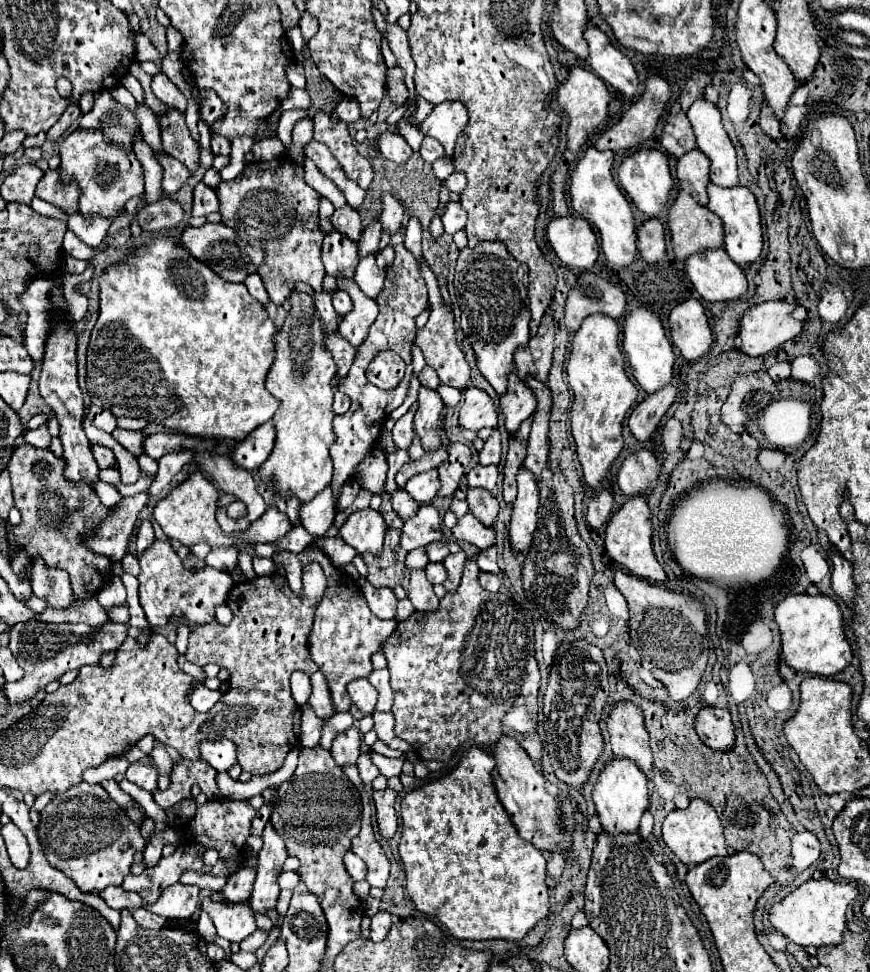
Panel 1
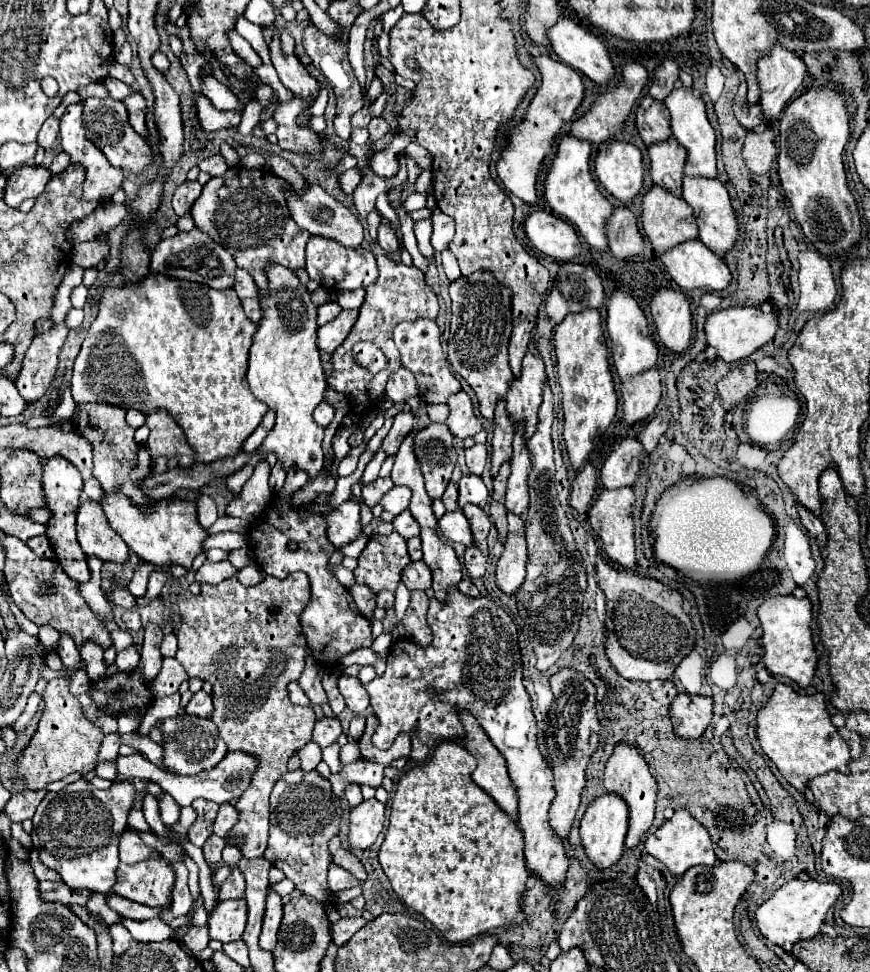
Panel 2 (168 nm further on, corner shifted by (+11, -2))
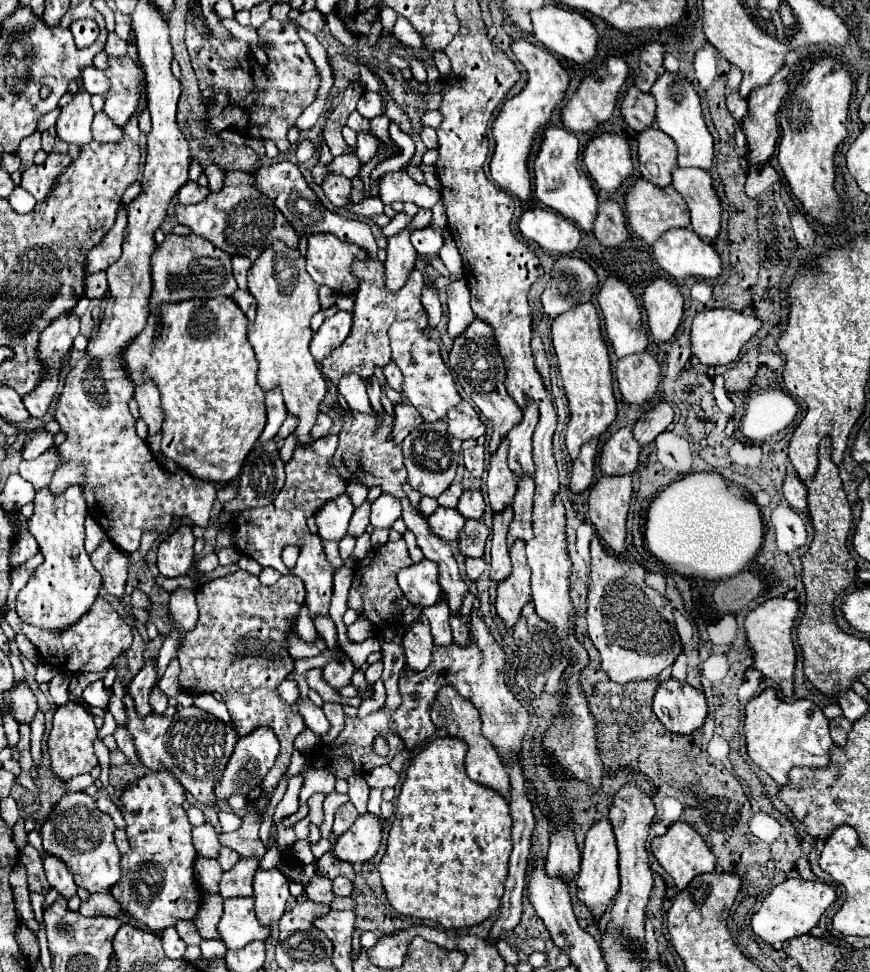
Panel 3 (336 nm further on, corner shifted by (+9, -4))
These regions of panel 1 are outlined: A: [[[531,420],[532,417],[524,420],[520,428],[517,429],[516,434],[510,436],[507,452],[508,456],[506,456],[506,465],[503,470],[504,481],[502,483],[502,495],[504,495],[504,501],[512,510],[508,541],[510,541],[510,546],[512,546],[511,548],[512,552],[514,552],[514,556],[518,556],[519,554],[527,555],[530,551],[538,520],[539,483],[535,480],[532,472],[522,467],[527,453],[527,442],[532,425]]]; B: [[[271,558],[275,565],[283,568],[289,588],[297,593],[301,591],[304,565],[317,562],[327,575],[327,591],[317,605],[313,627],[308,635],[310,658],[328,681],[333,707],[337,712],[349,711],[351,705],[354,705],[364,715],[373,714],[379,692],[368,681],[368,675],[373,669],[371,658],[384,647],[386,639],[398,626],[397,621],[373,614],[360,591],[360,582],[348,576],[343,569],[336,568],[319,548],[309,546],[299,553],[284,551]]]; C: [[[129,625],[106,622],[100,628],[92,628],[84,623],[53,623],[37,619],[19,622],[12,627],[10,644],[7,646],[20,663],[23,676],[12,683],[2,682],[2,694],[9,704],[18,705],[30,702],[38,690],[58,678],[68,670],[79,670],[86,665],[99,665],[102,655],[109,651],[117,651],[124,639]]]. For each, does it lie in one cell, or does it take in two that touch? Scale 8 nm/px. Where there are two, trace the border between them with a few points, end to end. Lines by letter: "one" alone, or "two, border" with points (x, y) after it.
A: two, border (521, 466), (516, 474), (516, 494), (511, 507)
B: two, border (367, 677), (357, 677), (346, 686), (351, 704)
C: one

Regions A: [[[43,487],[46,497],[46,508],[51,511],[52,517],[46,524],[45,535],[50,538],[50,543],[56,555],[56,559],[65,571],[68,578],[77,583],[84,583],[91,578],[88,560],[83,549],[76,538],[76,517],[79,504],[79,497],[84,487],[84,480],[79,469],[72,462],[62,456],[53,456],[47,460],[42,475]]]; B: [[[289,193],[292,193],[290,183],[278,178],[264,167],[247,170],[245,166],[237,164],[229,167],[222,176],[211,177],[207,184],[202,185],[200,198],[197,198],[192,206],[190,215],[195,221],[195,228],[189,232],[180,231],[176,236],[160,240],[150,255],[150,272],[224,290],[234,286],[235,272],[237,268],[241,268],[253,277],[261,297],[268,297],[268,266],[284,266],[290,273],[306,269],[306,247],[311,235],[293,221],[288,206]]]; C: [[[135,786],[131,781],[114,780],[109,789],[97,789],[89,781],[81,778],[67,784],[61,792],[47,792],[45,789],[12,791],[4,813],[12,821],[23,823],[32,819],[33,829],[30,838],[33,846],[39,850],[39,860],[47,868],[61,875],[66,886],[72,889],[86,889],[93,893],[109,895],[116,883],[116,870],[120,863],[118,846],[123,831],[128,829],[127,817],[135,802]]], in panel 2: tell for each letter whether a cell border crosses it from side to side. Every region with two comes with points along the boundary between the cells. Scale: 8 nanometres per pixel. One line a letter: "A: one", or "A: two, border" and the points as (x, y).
A: one
B: two, border (195, 227), (198, 227), (220, 243), (228, 251), (238, 267)
C: two, border (48, 792), (40, 800), (32, 819)

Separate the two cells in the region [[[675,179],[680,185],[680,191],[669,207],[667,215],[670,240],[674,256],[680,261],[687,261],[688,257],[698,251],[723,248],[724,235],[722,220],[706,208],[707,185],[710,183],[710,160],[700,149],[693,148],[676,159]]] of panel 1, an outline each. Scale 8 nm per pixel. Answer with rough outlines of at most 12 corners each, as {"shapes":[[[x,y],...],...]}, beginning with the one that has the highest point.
{"shapes":[[[693,148],[676,159],[680,189],[706,206],[710,160]],[[680,189],[667,223],[672,250],[687,261],[724,247],[722,220]]]}

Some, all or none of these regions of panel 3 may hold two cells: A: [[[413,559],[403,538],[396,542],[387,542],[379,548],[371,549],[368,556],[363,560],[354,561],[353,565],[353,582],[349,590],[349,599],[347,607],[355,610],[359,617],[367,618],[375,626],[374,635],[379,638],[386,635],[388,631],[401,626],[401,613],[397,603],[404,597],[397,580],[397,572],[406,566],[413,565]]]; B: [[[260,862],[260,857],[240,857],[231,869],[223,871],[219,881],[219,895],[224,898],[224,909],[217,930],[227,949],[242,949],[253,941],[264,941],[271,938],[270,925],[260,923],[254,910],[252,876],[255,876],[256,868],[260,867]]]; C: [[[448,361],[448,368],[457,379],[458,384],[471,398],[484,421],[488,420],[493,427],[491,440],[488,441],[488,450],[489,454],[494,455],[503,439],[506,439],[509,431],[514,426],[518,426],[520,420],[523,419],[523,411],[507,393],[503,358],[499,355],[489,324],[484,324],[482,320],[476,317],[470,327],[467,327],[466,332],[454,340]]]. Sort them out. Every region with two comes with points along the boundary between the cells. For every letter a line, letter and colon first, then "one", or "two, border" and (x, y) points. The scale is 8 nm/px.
A: one
B: two, border (252, 896), (235, 896), (224, 899)
C: one

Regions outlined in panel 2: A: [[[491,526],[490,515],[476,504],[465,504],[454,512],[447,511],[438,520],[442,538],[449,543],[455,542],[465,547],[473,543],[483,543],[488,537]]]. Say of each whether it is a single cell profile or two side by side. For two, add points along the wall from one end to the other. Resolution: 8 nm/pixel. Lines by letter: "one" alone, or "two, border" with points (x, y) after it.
A: two, border (461, 508), (469, 525), (475, 542)

